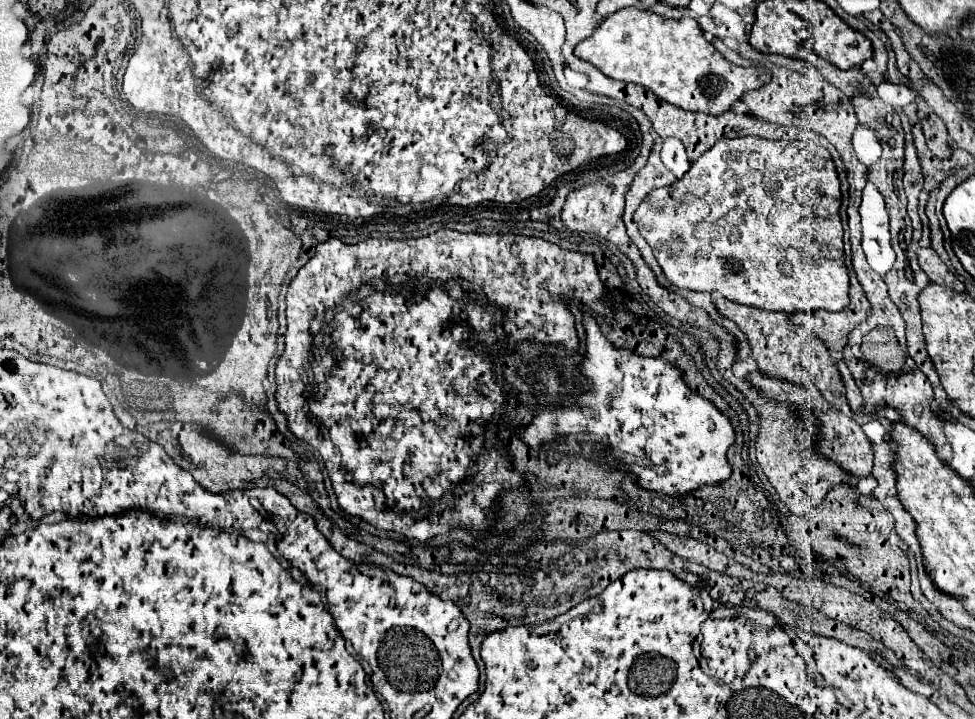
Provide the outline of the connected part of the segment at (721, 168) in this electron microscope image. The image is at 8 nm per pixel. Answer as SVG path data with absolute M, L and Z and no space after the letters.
M736 137L736 139L722 139L718 141L710 151L706 151L698 161L692 163L686 177L678 179L670 187L662 187L658 191L652 191L644 203L640 203L634 221L638 223L638 229L642 237L652 247L658 265L662 267L666 279L684 291L706 291L724 299L730 299L740 305L764 309L764 311L784 311L784 313L796 313L796 311L842 311L848 307L848 273L844 267L844 245L842 245L842 223L840 223L840 181L838 173L834 169L830 153L816 145L816 143L802 143L802 141L768 141L762 137Z

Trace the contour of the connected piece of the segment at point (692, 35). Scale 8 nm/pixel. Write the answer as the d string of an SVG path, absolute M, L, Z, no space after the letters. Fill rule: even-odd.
M636 7L608 15L590 37L576 45L574 55L610 79L638 83L672 105L708 115L726 113L744 93L770 83L770 71L764 67L744 69L728 63L704 39L694 19L666 19Z

